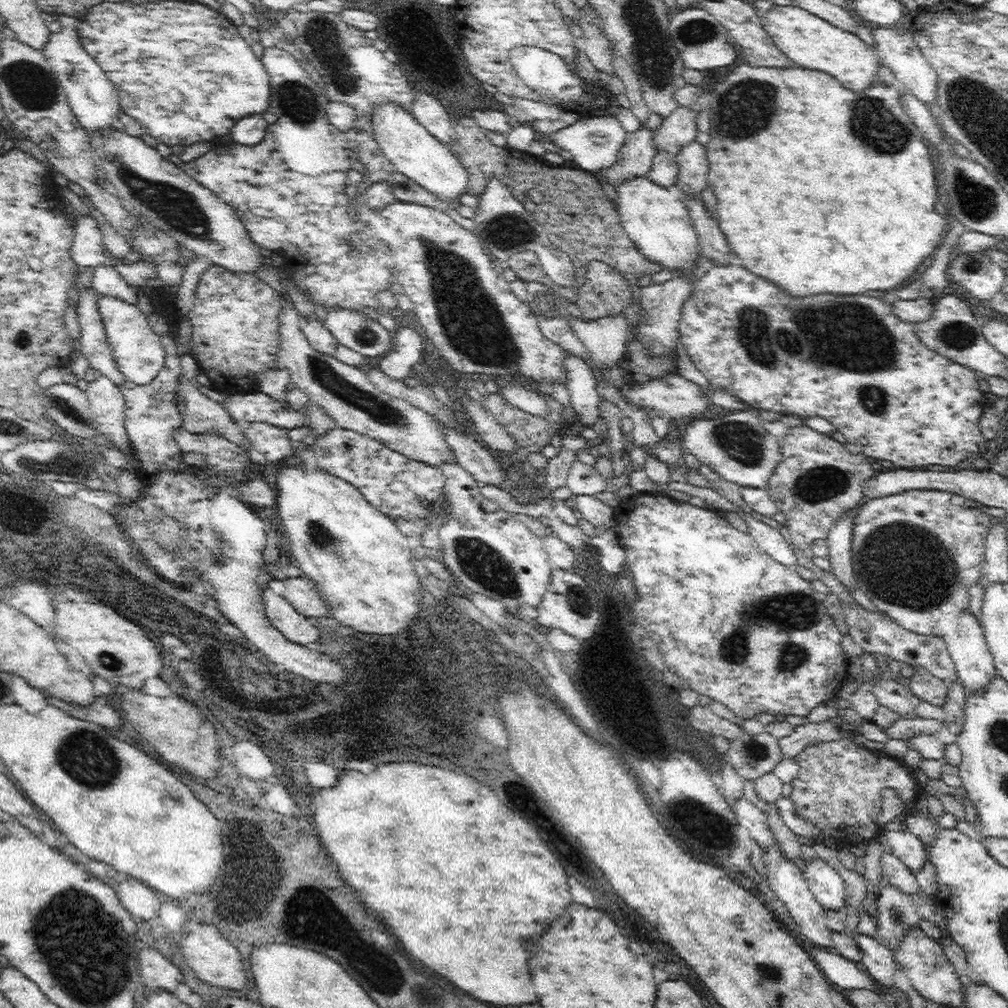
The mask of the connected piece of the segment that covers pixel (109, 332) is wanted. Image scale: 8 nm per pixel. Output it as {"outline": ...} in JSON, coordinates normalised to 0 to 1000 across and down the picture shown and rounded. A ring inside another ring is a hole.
{"outline":[[[96,292],[94,301],[119,369],[137,383],[149,381],[163,365],[165,352],[160,333],[153,329],[148,314],[134,302],[110,292]]]}

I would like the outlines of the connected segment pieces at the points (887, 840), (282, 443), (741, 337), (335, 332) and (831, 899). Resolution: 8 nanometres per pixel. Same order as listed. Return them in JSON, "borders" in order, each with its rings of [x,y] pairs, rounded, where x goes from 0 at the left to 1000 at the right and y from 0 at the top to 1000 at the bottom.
{"borders":[[[[876,824],[873,828],[872,835],[877,843],[890,849],[903,863],[910,866],[921,853],[917,839],[901,824]]],[[[252,420],[244,427],[244,433],[248,442],[258,448],[265,458],[278,458],[291,450],[285,428],[264,420]]],[[[733,261],[723,265],[714,263],[693,277],[692,284],[686,289],[686,293],[678,303],[675,318],[674,341],[681,345],[681,350],[698,371],[703,381],[722,387],[728,394],[734,395],[742,405],[753,408],[766,408],[774,412],[787,411],[793,415],[808,415],[813,413],[828,423],[828,427],[837,433],[840,438],[848,440],[854,448],[865,456],[883,456],[891,465],[905,467],[915,466],[923,460],[948,463],[952,458],[965,457],[972,454],[984,440],[974,431],[972,413],[984,400],[975,389],[970,386],[972,372],[964,365],[950,361],[949,358],[936,353],[931,347],[915,340],[911,334],[910,322],[903,318],[895,317],[891,313],[887,302],[873,298],[867,294],[843,293],[812,293],[812,298],[790,298],[780,296],[773,290],[768,282],[761,281],[758,277],[740,269]]],[[[327,309],[324,311],[322,325],[337,342],[357,349],[361,354],[373,355],[387,350],[391,345],[388,331],[363,313]]],[[[808,852],[798,863],[799,874],[817,904],[839,901],[840,879],[819,855]]]]}

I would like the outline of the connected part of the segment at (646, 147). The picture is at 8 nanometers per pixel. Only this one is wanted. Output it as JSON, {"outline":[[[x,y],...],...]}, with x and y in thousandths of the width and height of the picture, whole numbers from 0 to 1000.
{"outline":[[[635,127],[622,131],[619,141],[611,153],[611,159],[605,165],[597,165],[593,169],[579,169],[589,176],[589,180],[601,190],[611,192],[619,183],[639,176],[645,169],[651,146],[647,142],[648,129]]]}

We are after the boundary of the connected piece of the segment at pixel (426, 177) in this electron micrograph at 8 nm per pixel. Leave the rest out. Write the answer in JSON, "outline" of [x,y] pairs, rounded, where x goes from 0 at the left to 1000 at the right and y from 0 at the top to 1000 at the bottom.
{"outline":[[[382,103],[374,109],[370,115],[371,129],[377,148],[390,165],[393,172],[399,172],[401,175],[411,179],[417,186],[423,188],[427,193],[433,195],[436,202],[440,205],[445,202],[446,206],[454,208],[458,204],[458,194],[465,190],[465,176],[460,166],[456,165],[454,158],[444,146],[439,145],[435,138],[427,134],[425,130],[410,116],[409,113],[391,103]]]}

